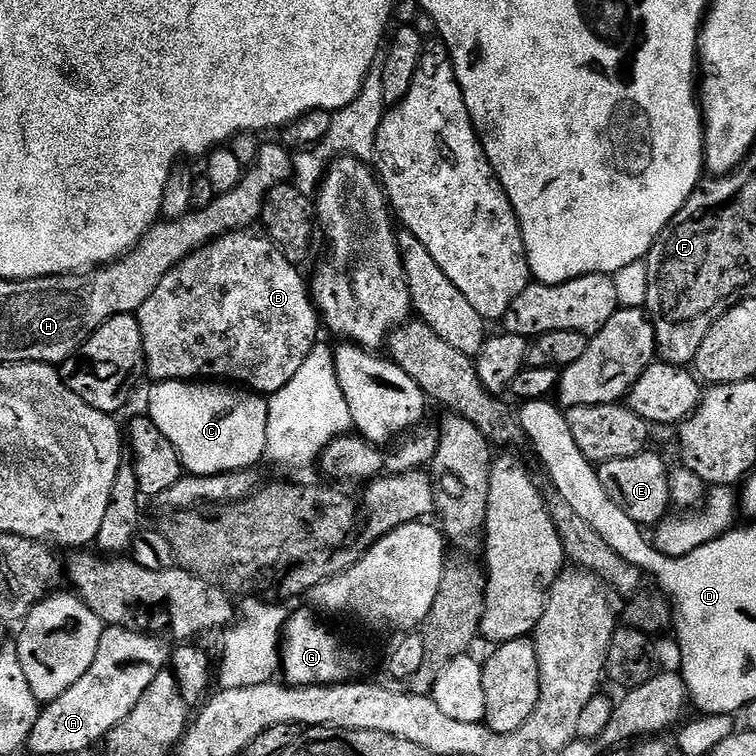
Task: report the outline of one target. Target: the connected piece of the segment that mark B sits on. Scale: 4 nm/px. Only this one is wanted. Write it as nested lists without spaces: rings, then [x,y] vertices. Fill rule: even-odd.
[[[233,230],[225,232],[224,235],[216,237],[208,244],[203,244],[197,252],[192,252],[185,260],[179,262],[171,268],[158,282],[158,286],[142,302],[142,306],[134,314],[138,326],[142,330],[142,346],[144,347],[144,370],[147,379],[152,382],[161,380],[190,380],[199,381],[201,378],[211,378],[216,382],[231,382],[236,386],[243,386],[257,394],[275,394],[302,370],[302,362],[310,354],[310,350],[318,343],[316,335],[322,332],[322,321],[316,311],[316,306],[312,302],[309,285],[300,277],[300,272],[291,264],[289,257],[281,249],[277,248],[267,235],[256,230]]]

